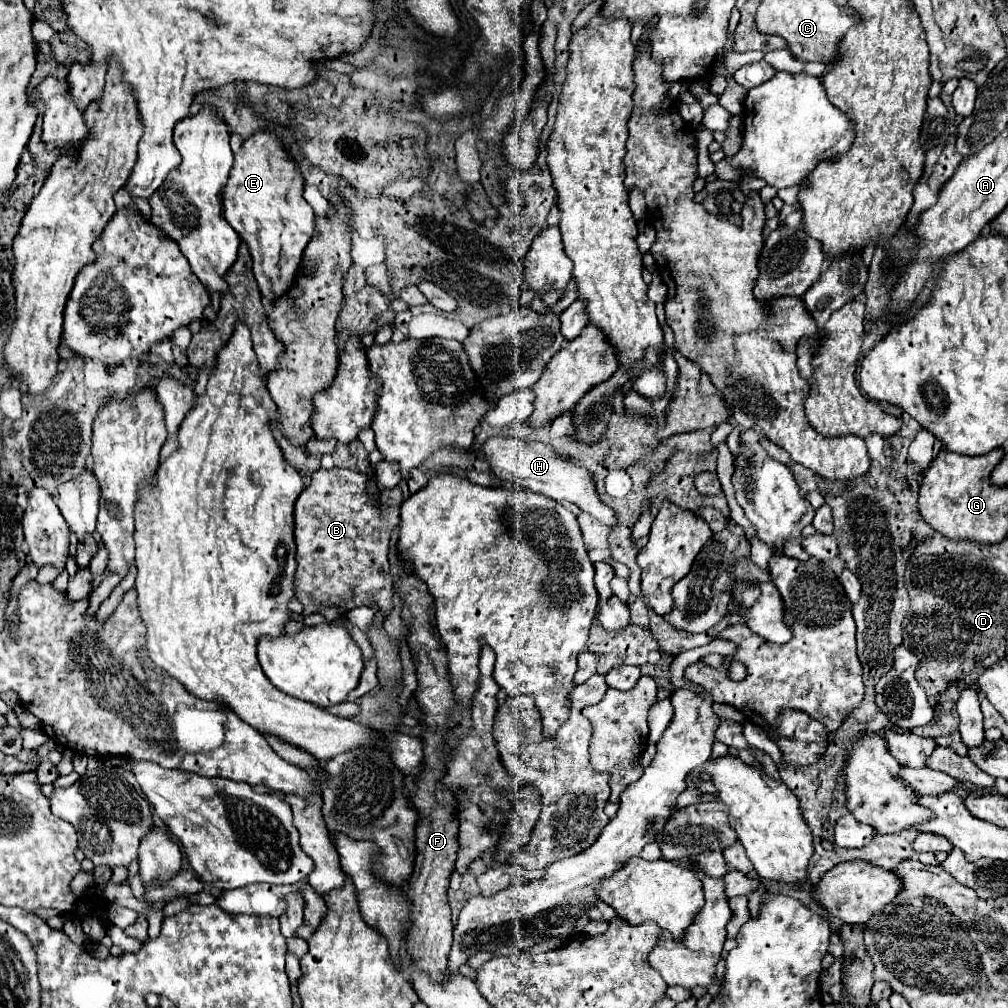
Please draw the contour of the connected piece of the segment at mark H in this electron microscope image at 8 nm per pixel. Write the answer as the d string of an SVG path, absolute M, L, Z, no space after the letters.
M492 436L482 444L482 456L490 464L490 470L496 478L512 480L512 482L520 484L522 488L544 494L544 496L548 496L556 502L566 500L566 502L578 506L582 512L596 518L598 522L602 522L606 526L616 526L616 522L618 522L616 512L598 498L596 486L594 486L594 480L592 480L590 472L586 468L582 468L578 464L572 464L566 458L562 458L550 444L524 442L520 438Z

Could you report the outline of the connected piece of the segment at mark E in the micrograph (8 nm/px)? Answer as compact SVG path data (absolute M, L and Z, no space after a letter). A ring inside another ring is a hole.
M254 132L242 142L224 188L224 216L248 244L258 288L268 302L294 282L302 252L314 234L314 210L302 194L302 172L272 132Z

